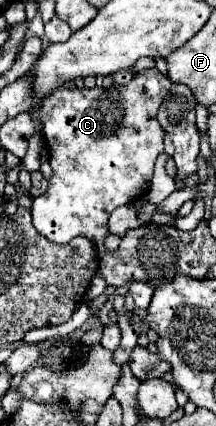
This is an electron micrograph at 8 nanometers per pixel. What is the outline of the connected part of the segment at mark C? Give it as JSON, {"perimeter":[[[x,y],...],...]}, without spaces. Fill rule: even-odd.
{"perimeter":[[[157,68],[145,70],[139,76],[135,76],[129,84],[117,86],[113,84],[111,88],[57,88],[53,94],[45,96],[41,102],[41,124],[43,124],[43,134],[45,142],[51,154],[51,168],[53,168],[53,178],[49,180],[49,188],[43,196],[33,198],[31,214],[33,214],[33,226],[35,230],[45,236],[47,240],[55,244],[67,244],[69,240],[77,236],[89,238],[99,256],[107,252],[103,246],[105,236],[107,236],[107,220],[109,214],[125,206],[129,202],[139,200],[143,194],[149,192],[145,188],[151,182],[153,176],[153,166],[157,156],[163,152],[163,128],[157,122],[157,110],[167,96],[171,88],[171,82],[165,74],[161,74]]]}

